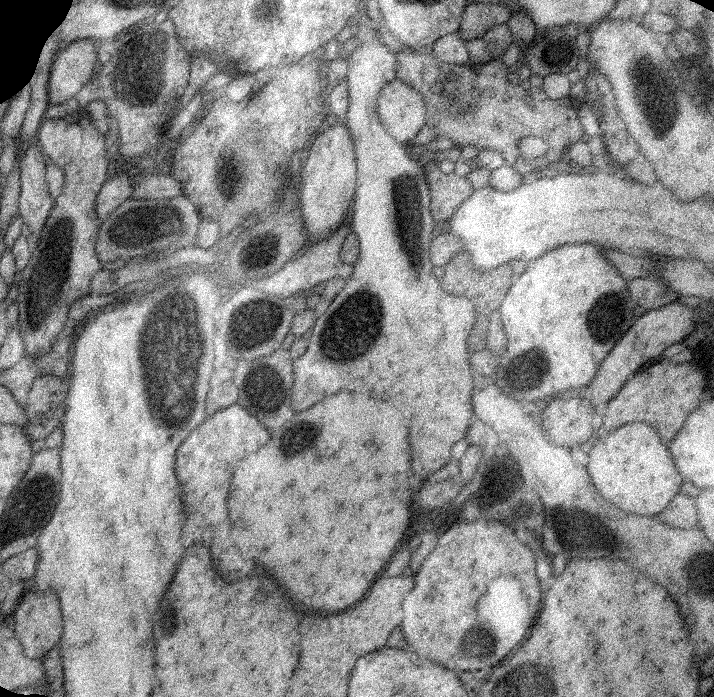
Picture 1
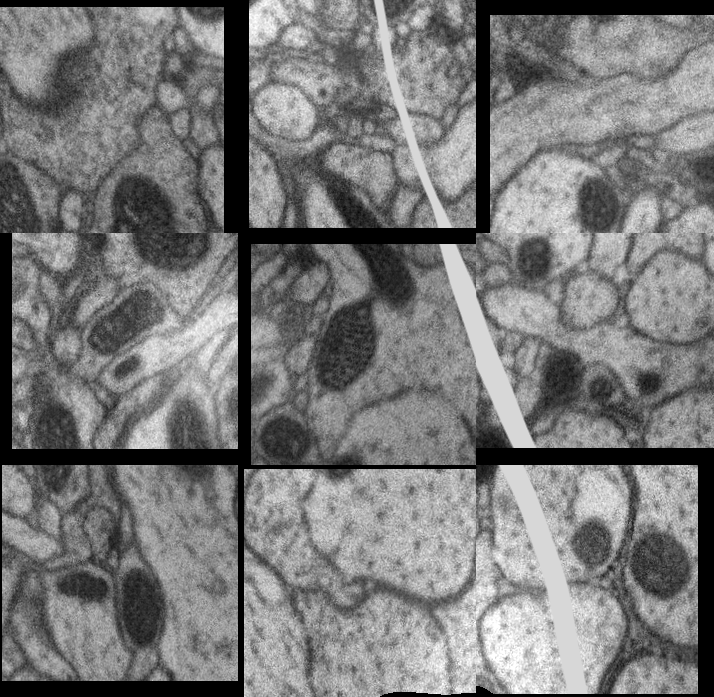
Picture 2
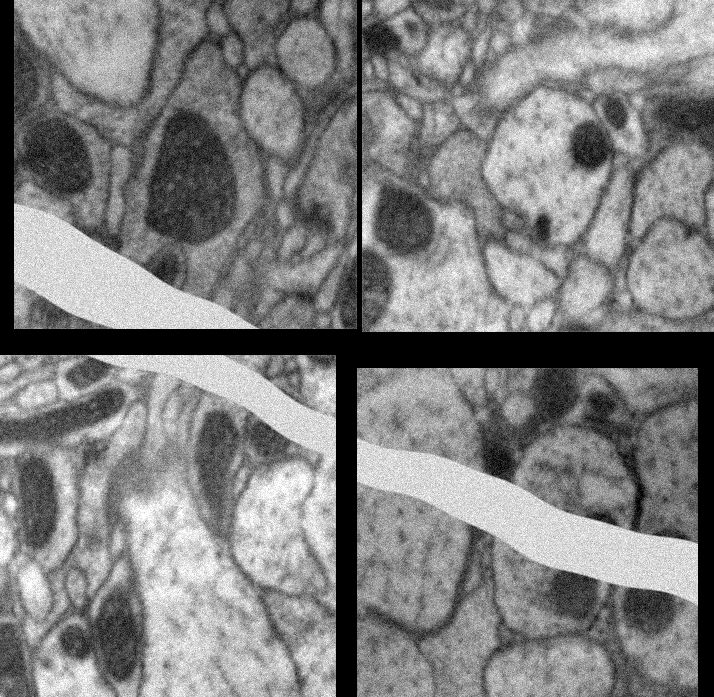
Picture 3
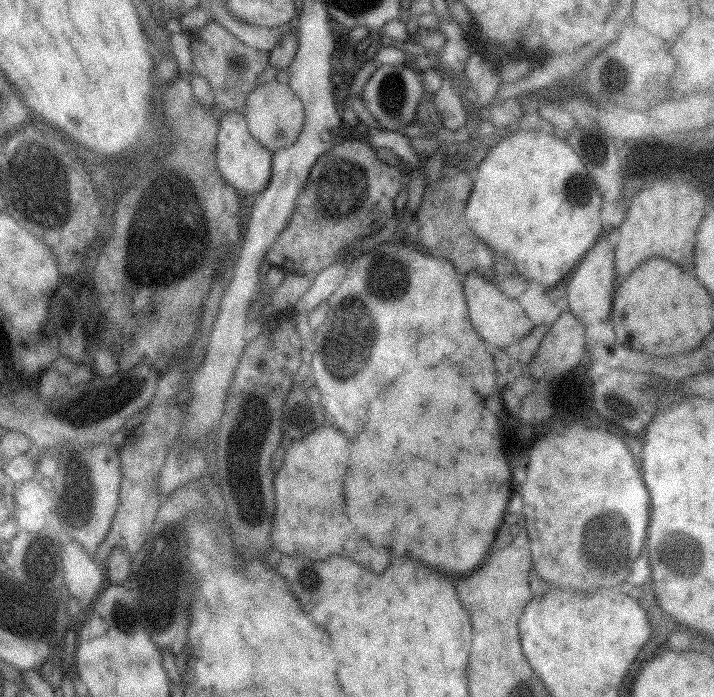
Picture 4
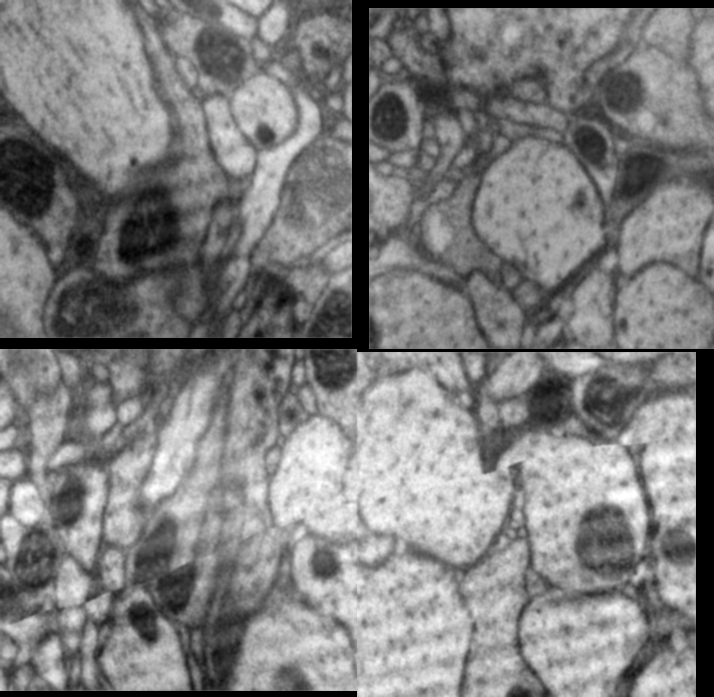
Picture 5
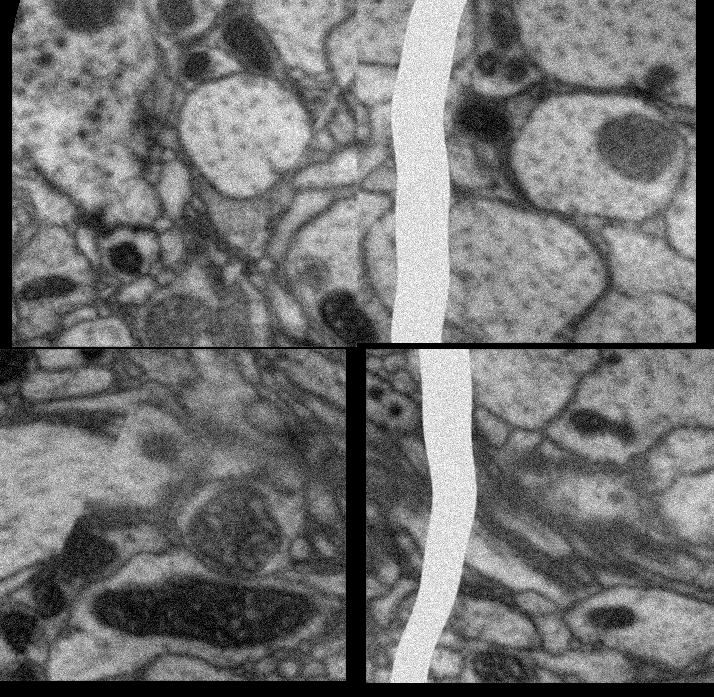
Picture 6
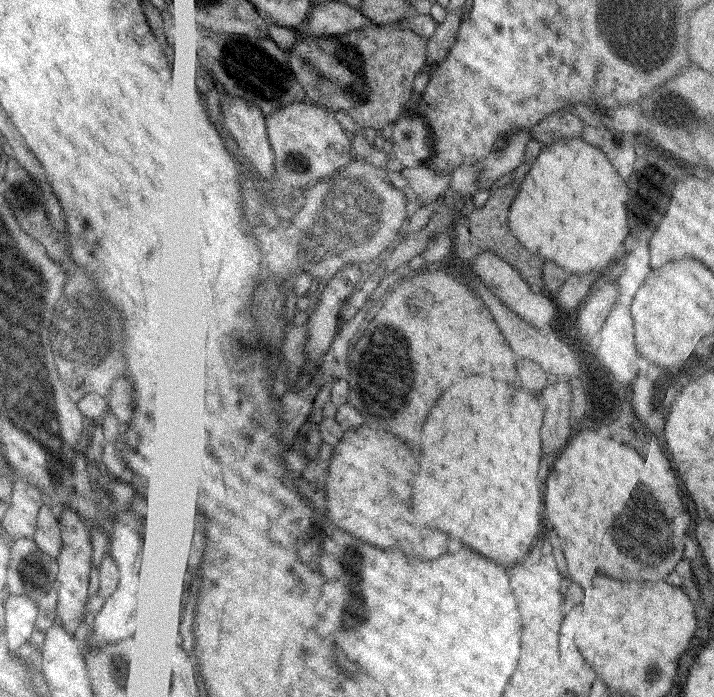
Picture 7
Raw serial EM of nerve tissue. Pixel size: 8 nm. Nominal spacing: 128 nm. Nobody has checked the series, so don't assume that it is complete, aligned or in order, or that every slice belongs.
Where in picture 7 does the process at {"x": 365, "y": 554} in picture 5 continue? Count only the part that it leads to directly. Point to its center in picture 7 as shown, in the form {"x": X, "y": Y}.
{"x": 370, "y": 465}

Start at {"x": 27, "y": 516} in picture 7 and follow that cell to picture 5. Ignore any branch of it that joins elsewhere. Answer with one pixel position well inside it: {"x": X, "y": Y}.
{"x": 25, "y": 504}

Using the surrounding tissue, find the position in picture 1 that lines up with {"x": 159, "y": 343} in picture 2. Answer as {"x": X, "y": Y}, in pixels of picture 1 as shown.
{"x": 177, "y": 261}

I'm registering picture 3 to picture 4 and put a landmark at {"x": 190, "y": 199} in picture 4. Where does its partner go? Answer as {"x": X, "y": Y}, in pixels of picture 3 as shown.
{"x": 216, "y": 150}

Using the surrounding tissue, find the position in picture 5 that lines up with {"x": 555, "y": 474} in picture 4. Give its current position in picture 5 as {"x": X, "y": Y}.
{"x": 549, "y": 474}

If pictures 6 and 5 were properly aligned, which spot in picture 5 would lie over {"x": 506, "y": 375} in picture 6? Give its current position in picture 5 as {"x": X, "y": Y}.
{"x": 325, "y": 464}

